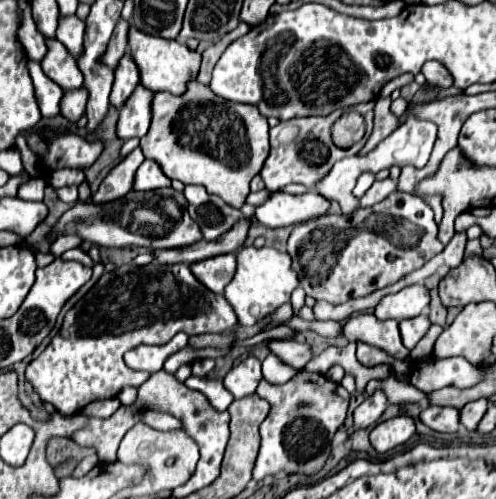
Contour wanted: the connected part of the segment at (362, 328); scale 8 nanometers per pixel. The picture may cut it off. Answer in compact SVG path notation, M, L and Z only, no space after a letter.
M360 313L356 317L350 317L344 325L344 335L348 341L356 343L362 341L366 345L378 347L392 355L394 359L408 359L410 351L402 345L400 331L394 319L380 321L374 313Z

